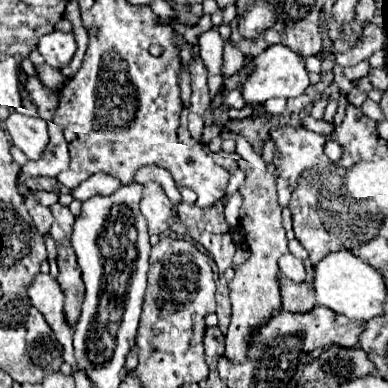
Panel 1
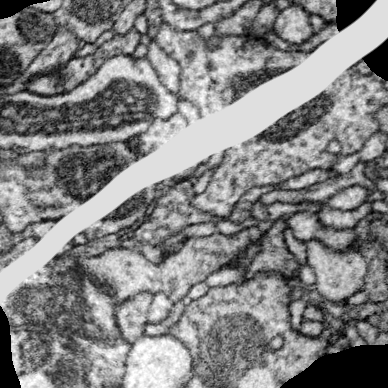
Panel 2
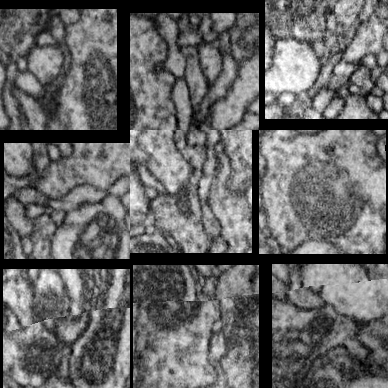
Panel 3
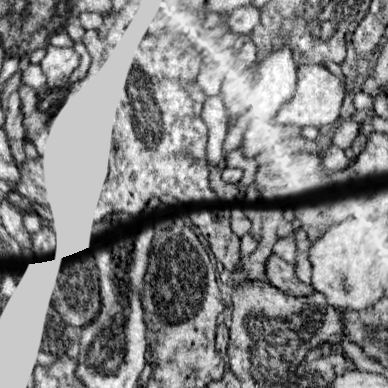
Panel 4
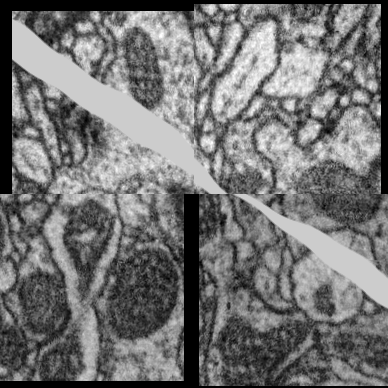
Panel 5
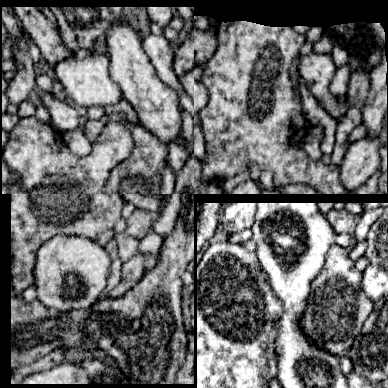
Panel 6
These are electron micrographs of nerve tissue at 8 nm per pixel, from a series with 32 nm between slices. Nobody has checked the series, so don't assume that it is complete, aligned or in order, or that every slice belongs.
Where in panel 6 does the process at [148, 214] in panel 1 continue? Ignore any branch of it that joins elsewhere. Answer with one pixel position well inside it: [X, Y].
[237, 217]

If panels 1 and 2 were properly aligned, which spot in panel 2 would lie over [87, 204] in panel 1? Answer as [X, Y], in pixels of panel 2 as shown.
[145, 63]

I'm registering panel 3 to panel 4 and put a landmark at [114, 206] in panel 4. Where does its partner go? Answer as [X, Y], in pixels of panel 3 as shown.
[81, 180]

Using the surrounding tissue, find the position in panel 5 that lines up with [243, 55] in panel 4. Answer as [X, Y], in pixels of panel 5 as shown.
[231, 30]

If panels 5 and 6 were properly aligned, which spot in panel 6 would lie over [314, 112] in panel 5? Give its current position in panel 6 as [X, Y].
[71, 121]

